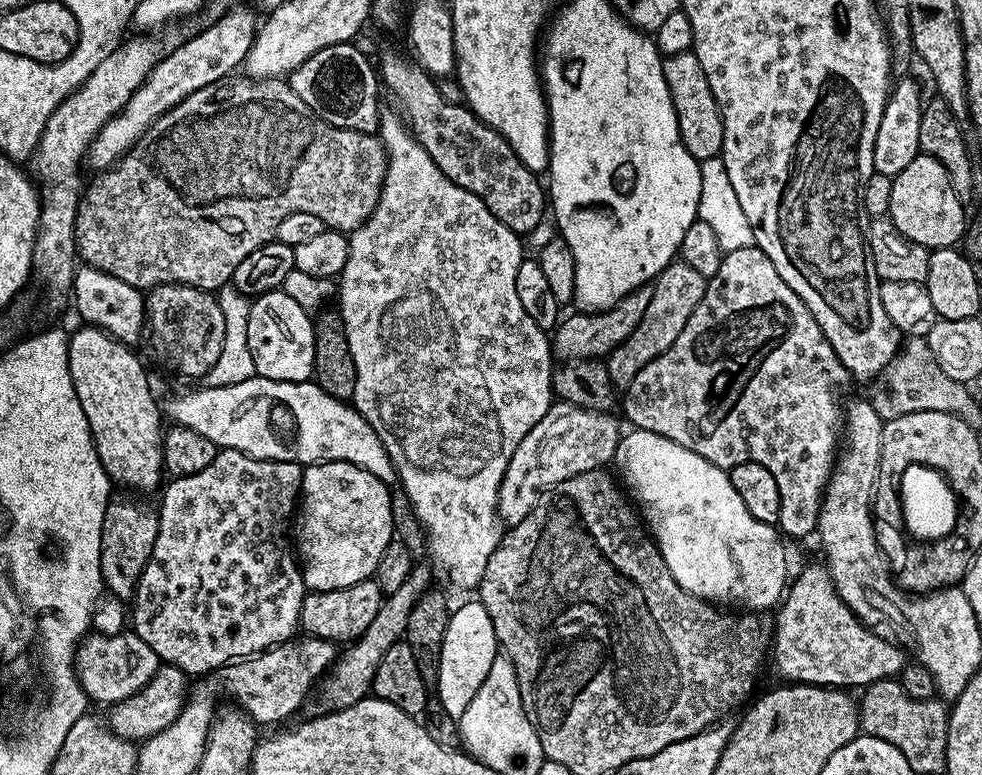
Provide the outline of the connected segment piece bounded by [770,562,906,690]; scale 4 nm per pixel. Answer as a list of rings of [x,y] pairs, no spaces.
[[[817,562],[806,565],[797,576],[795,573],[775,613],[770,660],[788,682],[863,690],[879,680],[899,677],[906,653],[899,644],[886,642],[870,631],[848,609],[836,592],[827,567]]]

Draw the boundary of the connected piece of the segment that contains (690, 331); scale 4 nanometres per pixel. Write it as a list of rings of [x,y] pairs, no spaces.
[[[753,246],[724,253],[722,266],[718,266],[718,274],[714,274],[708,280],[708,288],[702,294],[702,302],[694,306],[694,314],[690,314],[690,322],[682,326],[682,334],[674,338],[674,346],[670,346],[670,350],[666,350],[658,358],[654,358],[654,362],[638,370],[634,382],[630,382],[630,386],[623,393],[622,408],[624,404],[624,416],[632,423],[633,429],[662,434],[662,438],[670,438],[670,442],[678,442],[678,446],[686,446],[686,450],[694,450],[694,454],[706,458],[706,462],[714,466],[727,470],[748,460],[758,462],[758,466],[766,466],[766,470],[774,474],[774,482],[778,482],[781,503],[779,527],[783,535],[785,537],[808,536],[816,532],[820,504],[824,501],[824,488],[828,485],[838,459],[836,432],[838,436],[842,428],[842,408],[836,405],[835,388],[842,387],[844,383],[849,383],[849,380],[848,371],[834,354],[830,342],[826,342],[826,334],[818,326],[814,314],[810,314],[802,298],[798,298],[798,294],[794,294],[794,290],[790,290],[790,286],[782,282],[782,274],[774,270],[774,262],[766,258],[761,248]]]

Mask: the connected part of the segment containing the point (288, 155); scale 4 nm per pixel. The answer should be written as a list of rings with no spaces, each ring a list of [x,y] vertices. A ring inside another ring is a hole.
[[[236,79],[219,80],[210,86],[202,86],[202,90],[187,96],[178,106],[158,117],[152,124],[152,129],[121,160],[116,161],[111,168],[93,175],[96,177],[89,184],[87,181],[80,204],[76,207],[76,250],[79,259],[87,267],[102,270],[114,278],[122,278],[122,282],[141,290],[151,290],[160,284],[185,284],[201,288],[204,292],[215,293],[231,281],[234,270],[238,270],[238,262],[242,262],[246,254],[254,254],[258,246],[269,244],[273,240],[278,222],[282,222],[286,214],[315,214],[322,218],[325,229],[345,234],[352,233],[368,221],[374,206],[378,206],[388,165],[388,155],[384,153],[384,144],[379,135],[332,127],[322,117],[315,116],[310,106],[306,106],[306,102],[302,102],[302,98],[294,94],[291,83],[283,79]]]

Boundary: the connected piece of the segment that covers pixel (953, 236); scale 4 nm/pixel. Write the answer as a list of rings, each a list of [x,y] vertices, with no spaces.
[[[920,154],[914,158],[906,170],[902,170],[900,174],[892,178],[887,217],[894,222],[894,226],[903,236],[918,242],[923,248],[931,250],[957,247],[966,236],[964,212],[966,212],[966,205],[958,202],[958,194],[954,194],[954,186],[950,186],[950,174],[946,174],[942,162],[934,158]]]

